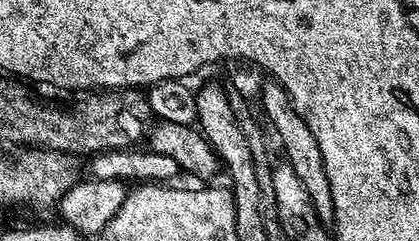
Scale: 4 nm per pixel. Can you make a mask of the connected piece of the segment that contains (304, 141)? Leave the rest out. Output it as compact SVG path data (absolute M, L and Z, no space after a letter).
M268 80L262 88L262 108L266 112L284 150L283 157L294 169L298 179L307 190L310 200L323 224L331 223L334 219L331 186L327 174L324 173L323 155L320 154L319 143L315 135L308 130L307 123L296 114L291 104L290 96L275 80Z

